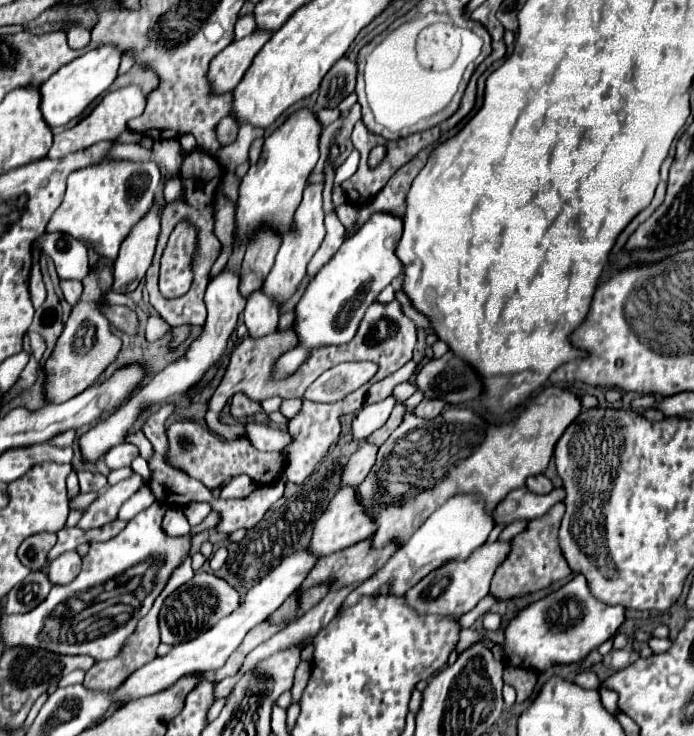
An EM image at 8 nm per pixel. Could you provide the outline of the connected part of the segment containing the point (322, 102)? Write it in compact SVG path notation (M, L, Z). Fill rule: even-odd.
M347 57L339 59L339 63L335 63L335 67L331 67L331 71L323 77L315 105L321 109L327 107L335 109L349 93L353 93L355 75L357 75L355 63L351 63Z

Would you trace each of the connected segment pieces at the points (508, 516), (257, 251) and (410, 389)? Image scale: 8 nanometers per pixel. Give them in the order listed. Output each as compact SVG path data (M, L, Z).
M527 487L507 493L507 497L495 507L493 519L495 525L509 525L513 521L531 521L545 515L551 505L565 499L563 489L555 489L549 495L535 495Z
M261 231L251 241L251 247L245 251L243 269L241 269L241 285L239 291L243 297L259 291L273 267L273 259L281 245L281 237L273 231Z
M405 381L405 383L399 383L395 389L393 389L393 397L401 403L401 401L405 401L407 397L411 397L415 393L415 385L413 383L409 383L409 381Z

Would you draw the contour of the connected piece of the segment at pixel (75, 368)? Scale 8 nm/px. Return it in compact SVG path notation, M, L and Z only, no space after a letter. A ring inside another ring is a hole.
M109 267L91 269L91 275L87 275L87 279L83 281L83 299L73 307L73 313L67 319L65 329L59 335L55 349L43 367L45 381L41 387L41 395L45 403L65 403L67 399L79 395L79 391L85 391L91 383L95 383L97 377L115 361L121 349L121 339L111 333L109 321L99 311L99 305L105 303L103 293L111 289L111 283L113 275Z

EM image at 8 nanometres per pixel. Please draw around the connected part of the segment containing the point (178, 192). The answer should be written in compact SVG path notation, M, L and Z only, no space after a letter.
M179 179L169 181L169 183L165 185L165 201L167 201L167 203L173 203L173 201L177 201L177 199L181 199L181 197L183 197L183 185L181 185L181 181L179 181Z

